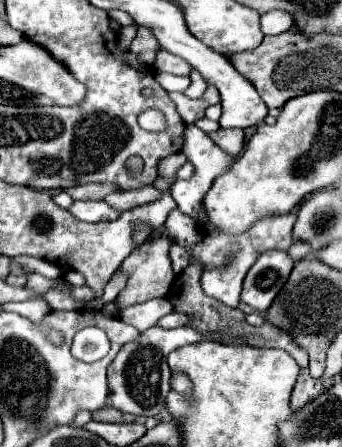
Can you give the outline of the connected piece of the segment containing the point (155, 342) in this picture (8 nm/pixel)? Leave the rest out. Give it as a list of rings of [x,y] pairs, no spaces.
[[[152,326],[136,342],[124,344],[116,358],[108,366],[108,386],[110,386],[110,396],[108,404],[118,408],[120,412],[128,412],[134,416],[156,416],[160,410],[166,406],[166,396],[170,392],[170,368],[168,368],[168,354],[180,346],[192,344],[192,342],[204,342],[204,340],[214,340],[214,342],[226,342],[234,346],[244,346],[246,342],[242,338],[228,338],[224,334],[212,332],[204,334],[200,330],[194,330],[190,326],[184,328],[160,328]]]

